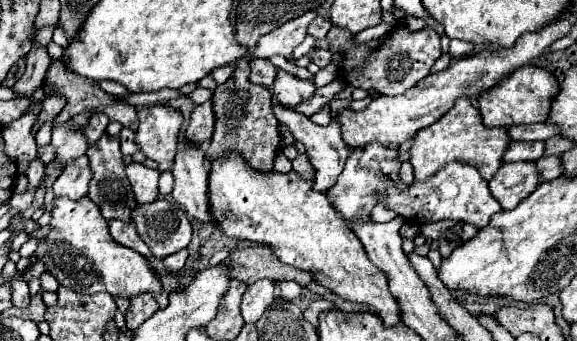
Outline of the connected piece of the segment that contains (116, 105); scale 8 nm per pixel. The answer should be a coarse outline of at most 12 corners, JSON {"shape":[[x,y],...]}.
{"shape":[[52,59],[42,89],[66,99],[52,127],[86,111],[136,131],[138,111]]}

